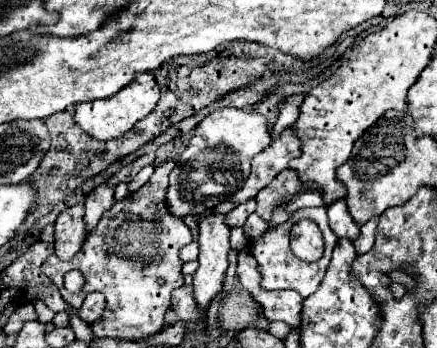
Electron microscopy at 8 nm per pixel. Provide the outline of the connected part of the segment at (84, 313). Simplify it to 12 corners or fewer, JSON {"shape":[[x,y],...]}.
{"shape":[[89,293],[79,315],[87,325],[105,309],[105,295]]}

